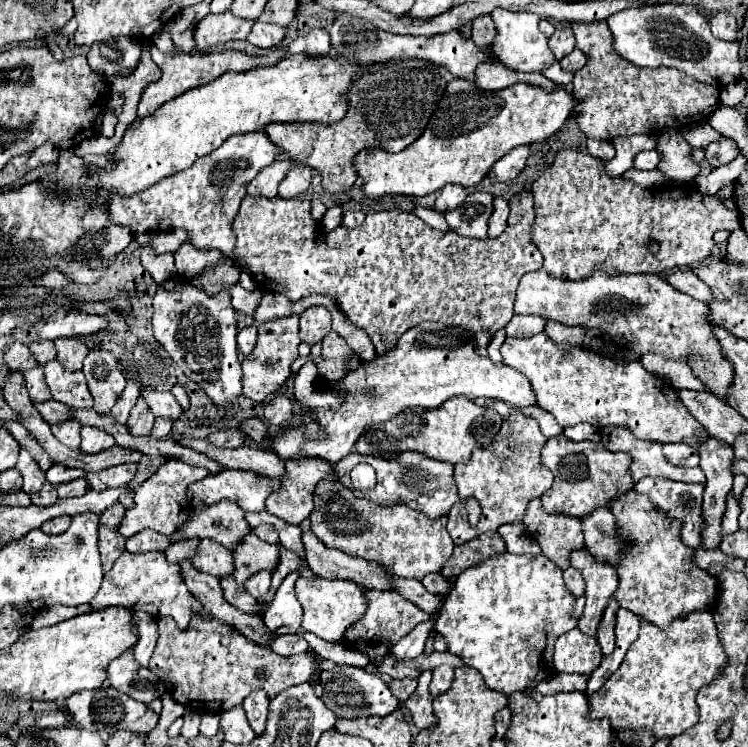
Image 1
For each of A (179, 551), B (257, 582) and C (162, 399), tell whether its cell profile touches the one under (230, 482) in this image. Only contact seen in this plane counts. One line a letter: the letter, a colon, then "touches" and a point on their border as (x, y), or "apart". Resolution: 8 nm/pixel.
A: apart
B: apart
C: apart

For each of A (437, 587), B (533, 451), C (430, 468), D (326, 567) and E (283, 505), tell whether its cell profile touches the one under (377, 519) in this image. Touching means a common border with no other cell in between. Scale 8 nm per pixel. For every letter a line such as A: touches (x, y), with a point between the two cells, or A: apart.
A: touches (428, 573)
B: touches (448, 531)
C: touches (405, 505)
D: touches (351, 554)
E: touches (313, 492)

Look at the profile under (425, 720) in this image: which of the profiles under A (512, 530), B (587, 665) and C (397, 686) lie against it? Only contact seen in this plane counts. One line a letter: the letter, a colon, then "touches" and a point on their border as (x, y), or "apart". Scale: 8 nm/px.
A: apart
B: apart
C: touches (417, 687)

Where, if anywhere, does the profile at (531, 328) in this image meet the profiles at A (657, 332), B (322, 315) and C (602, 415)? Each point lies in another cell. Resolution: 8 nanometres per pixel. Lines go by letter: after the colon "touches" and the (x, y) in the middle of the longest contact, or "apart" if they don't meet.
A: touches (530, 314)
B: apart
C: touches (523, 337)

